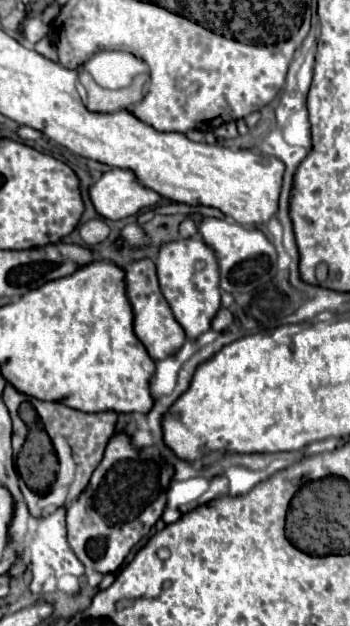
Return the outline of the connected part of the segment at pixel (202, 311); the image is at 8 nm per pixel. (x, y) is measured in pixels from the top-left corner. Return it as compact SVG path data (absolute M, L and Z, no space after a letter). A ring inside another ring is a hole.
M178 239L168 245L160 247L158 253L158 281L162 295L166 297L168 305L174 311L176 321L182 325L190 341L196 341L202 333L210 331L210 323L218 309L222 307L220 303L220 271L218 271L218 259L212 247L208 247L202 239ZM196 261L204 261L204 269L196 269Z

